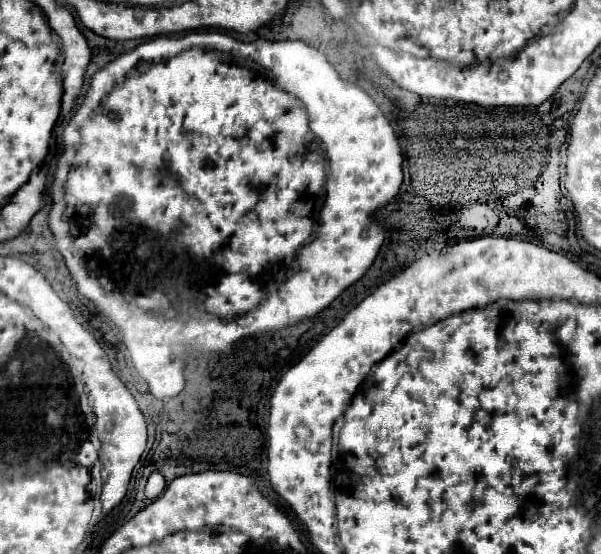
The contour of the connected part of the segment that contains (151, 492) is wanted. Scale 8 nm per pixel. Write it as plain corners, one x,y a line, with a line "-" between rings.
152,472
148,478
148,484
146,484
146,498
150,498
150,500
158,498
164,492
164,488
166,488
164,476
160,472

